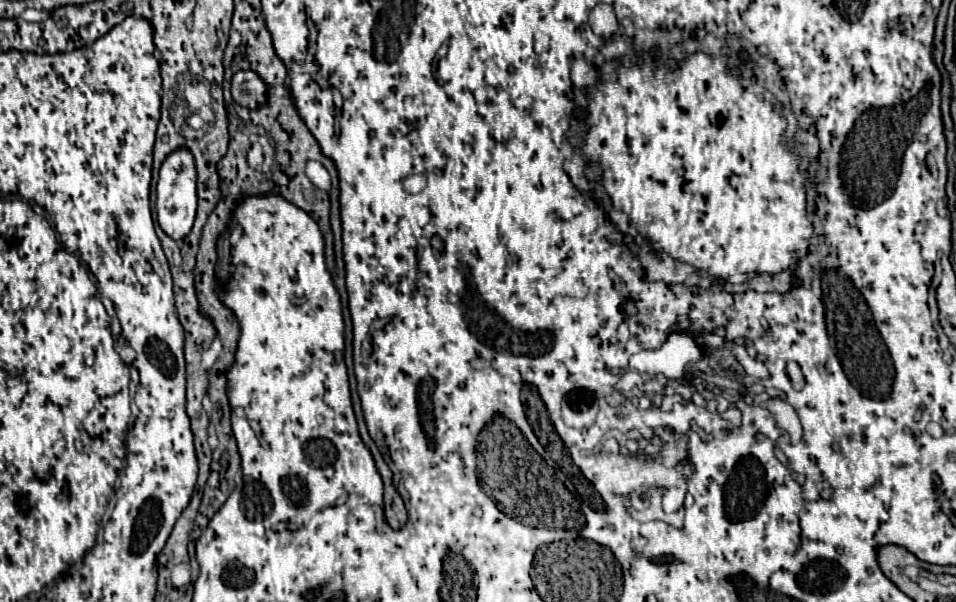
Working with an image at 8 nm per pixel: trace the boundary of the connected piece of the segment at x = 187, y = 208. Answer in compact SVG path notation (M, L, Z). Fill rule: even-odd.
M177 149L163 161L159 171L159 181L157 181L157 221L171 239L185 237L193 227L197 212L196 181L194 157L187 149Z

